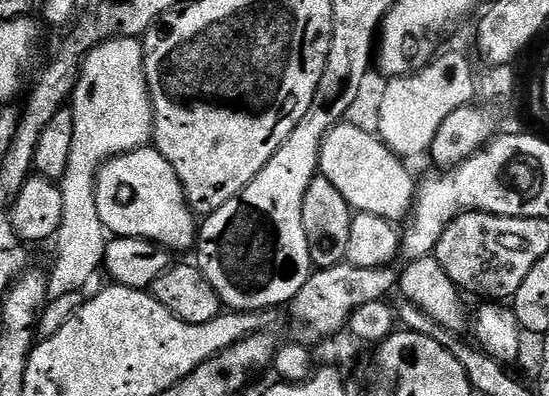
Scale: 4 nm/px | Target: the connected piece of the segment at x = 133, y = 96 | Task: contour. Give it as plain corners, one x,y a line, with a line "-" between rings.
112,37
85,56
81,72
77,79
77,86
71,98
73,122
75,123
75,139
71,143
71,159
69,160
68,184
73,184
81,192
83,201
70,200
67,205
67,221
71,226
78,225
82,229
81,245
89,249
84,253
81,249
61,249
57,253
57,266
49,273
50,298
81,292
86,278
99,269
103,257
93,248
96,247
96,237
103,233
99,211
94,203
97,198
97,173
105,162
123,153
130,153
133,149
144,149
153,140
153,104
149,98
149,88
145,78
145,46
136,37

